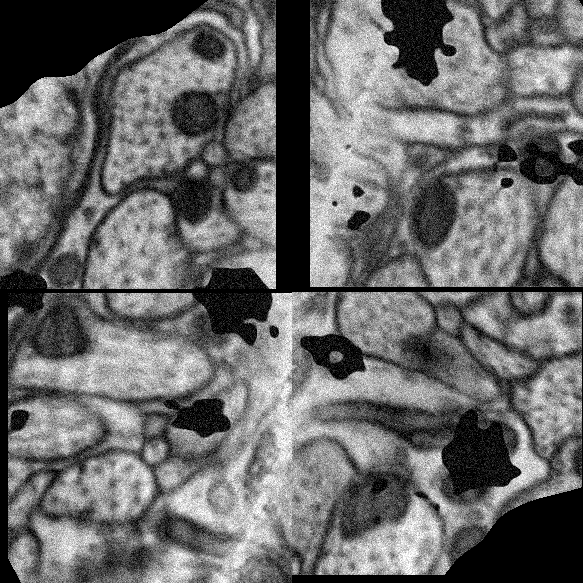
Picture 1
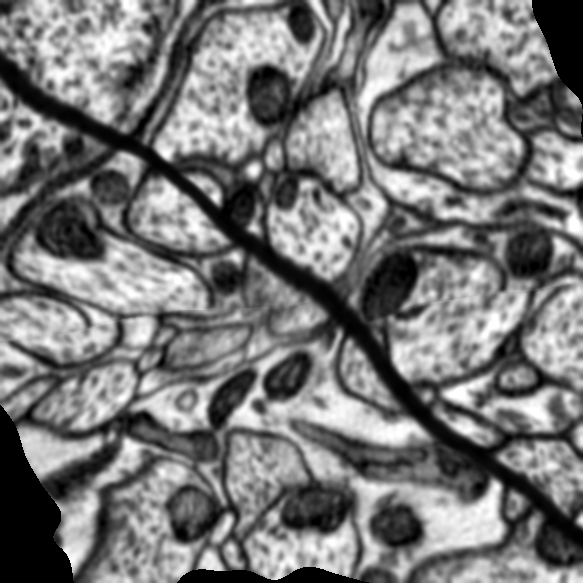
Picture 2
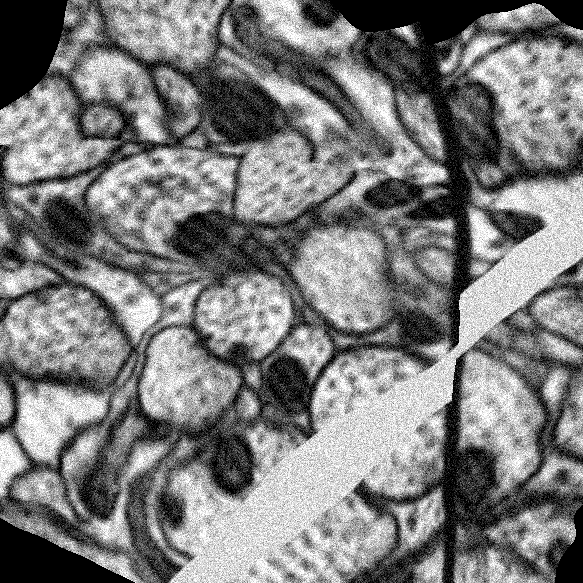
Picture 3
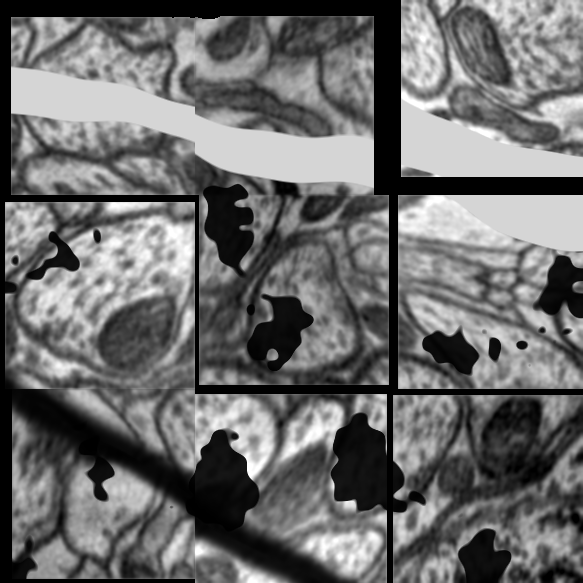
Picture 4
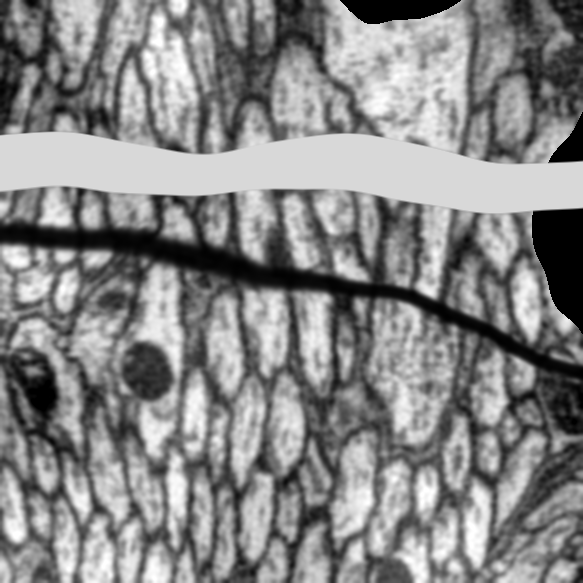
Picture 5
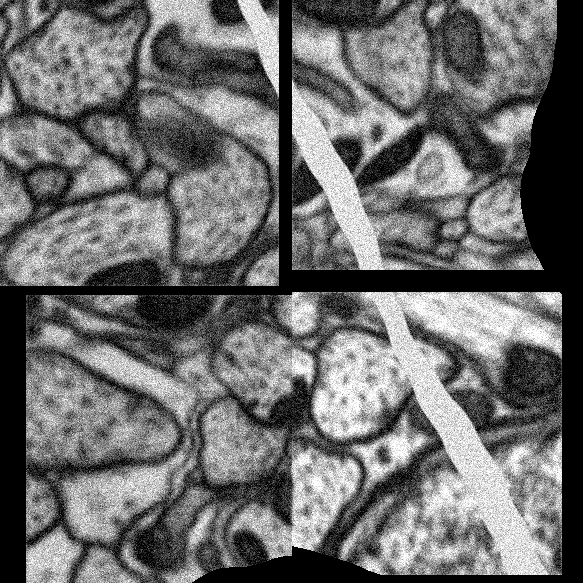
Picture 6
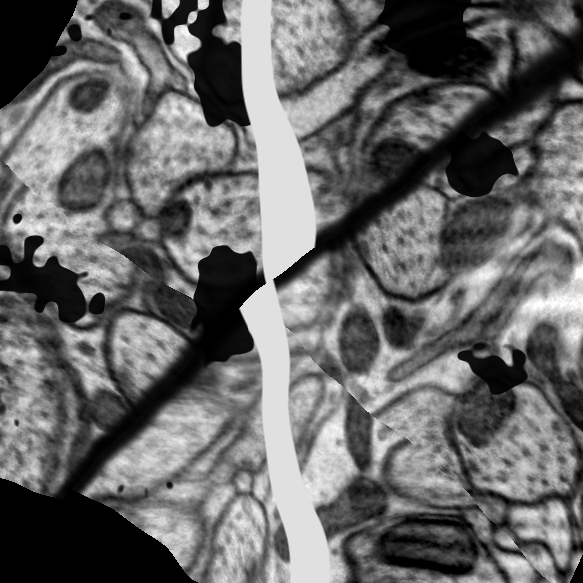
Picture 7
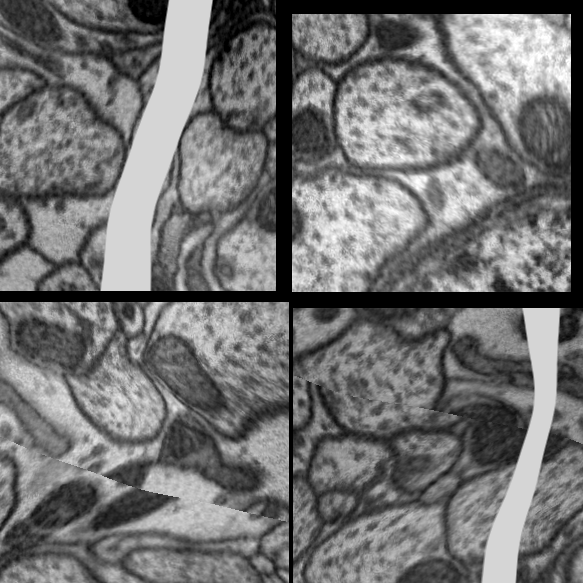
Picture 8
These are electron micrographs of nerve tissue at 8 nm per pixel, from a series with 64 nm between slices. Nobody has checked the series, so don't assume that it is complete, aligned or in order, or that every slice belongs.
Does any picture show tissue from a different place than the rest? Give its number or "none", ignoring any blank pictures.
5

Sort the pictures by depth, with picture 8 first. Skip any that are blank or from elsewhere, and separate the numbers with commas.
8, 3, 7, 4, 6, 1, 2

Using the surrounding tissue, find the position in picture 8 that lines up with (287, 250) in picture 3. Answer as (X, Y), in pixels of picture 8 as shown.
(554, 574)

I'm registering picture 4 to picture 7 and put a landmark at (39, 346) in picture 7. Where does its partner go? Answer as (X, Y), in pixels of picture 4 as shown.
(425, 563)

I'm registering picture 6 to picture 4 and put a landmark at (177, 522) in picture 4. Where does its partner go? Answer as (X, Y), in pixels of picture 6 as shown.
(202, 506)

